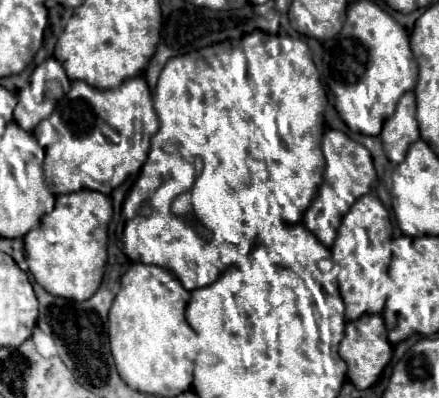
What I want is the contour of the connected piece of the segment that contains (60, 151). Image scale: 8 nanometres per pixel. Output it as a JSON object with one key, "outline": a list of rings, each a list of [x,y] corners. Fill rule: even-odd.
{"outline":[[[129,78],[119,88],[113,90],[97,90],[85,82],[73,82],[69,94],[63,100],[61,116],[54,112],[50,117],[42,120],[34,130],[34,135],[45,149],[44,174],[49,190],[53,194],[69,194],[83,188],[97,190],[103,194],[111,194],[119,184],[125,182],[127,176],[135,175],[143,162],[147,160],[151,138],[157,132],[157,114],[153,110],[151,90],[145,78]]]}

